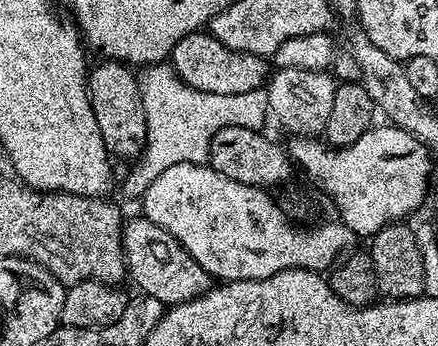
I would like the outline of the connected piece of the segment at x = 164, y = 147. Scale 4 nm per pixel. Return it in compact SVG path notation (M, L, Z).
M171 65L141 66L136 74L138 92L146 112L148 139L143 154L139 155L136 167L124 178L124 194L139 199L146 188L174 164L205 165L214 132L237 126L260 130L264 117L269 117L268 95L263 89L254 92L238 92L238 96L218 96L214 92L200 92L190 88L172 71Z

